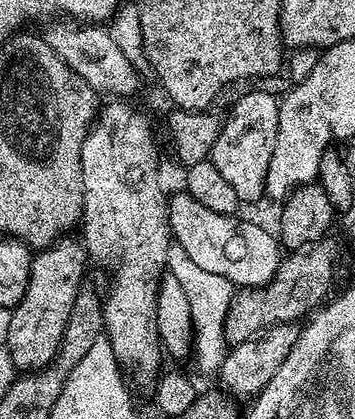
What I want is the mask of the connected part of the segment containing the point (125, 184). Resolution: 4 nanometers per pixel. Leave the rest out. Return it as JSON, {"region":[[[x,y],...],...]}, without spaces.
{"region":[[[110,99],[99,108],[98,115],[90,126],[88,135],[84,139],[82,148],[82,186],[84,187],[84,203],[82,204],[82,219],[80,222],[80,240],[86,247],[86,251],[91,262],[99,261],[104,268],[110,272],[110,290],[105,290],[102,310],[104,311],[104,323],[102,324],[104,336],[110,340],[112,351],[116,355],[119,365],[122,366],[125,376],[129,378],[135,386],[147,385],[153,386],[160,376],[160,370],[163,368],[164,350],[161,341],[158,340],[158,328],[156,327],[156,295],[158,294],[158,283],[167,272],[166,260],[170,257],[170,245],[172,249],[172,234],[170,231],[170,211],[168,208],[167,194],[162,194],[162,177],[158,174],[158,149],[154,146],[154,133],[150,130],[150,125],[146,122],[146,117],[137,109],[130,105],[126,99]]]}

